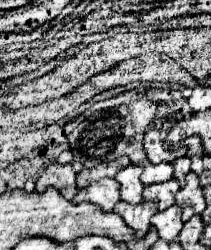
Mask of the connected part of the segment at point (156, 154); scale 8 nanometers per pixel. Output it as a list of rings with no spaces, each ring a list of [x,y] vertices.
[[[150,130],[146,136],[144,136],[144,150],[146,150],[146,156],[152,164],[160,164],[160,162],[174,162],[182,156],[186,156],[186,148],[180,148],[180,150],[168,150],[164,146],[164,142],[160,140],[160,134],[158,130]]]

